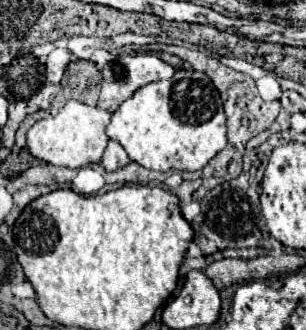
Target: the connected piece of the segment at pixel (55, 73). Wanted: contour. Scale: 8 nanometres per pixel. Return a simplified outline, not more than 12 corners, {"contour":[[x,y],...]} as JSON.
{"contour":[[56,48],[46,60],[46,78],[52,84],[62,80],[70,52]]}

